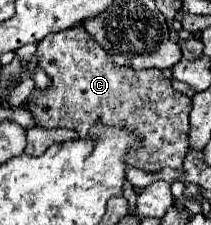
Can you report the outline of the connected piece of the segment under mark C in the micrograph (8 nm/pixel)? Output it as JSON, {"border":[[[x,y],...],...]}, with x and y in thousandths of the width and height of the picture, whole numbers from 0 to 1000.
{"border":[[[389,107],[313,124],[294,142],[256,142],[180,187],[180,293],[227,329],[237,373],[218,400],[161,391],[152,418],[123,444],[133,489],[152,498],[161,533],[199,569],[332,569],[360,578],[370,604],[417,613],[417,578],[436,551],[483,542],[521,560],[588,560],[607,578],[635,578],[673,622],[682,649],[673,667],[616,676],[597,693],[597,720],[635,747],[673,747],[682,764],[749,764],[768,747],[834,747],[863,756],[863,702],[882,693],[891,667],[891,587],[900,587],[900,480],[910,480],[910,436],[834,409],[806,373],[806,356],[777,347],[777,329],[739,302],[711,311],[635,311],[616,293],[550,293],[531,258],[464,204],[427,151],[398,133]]]}

